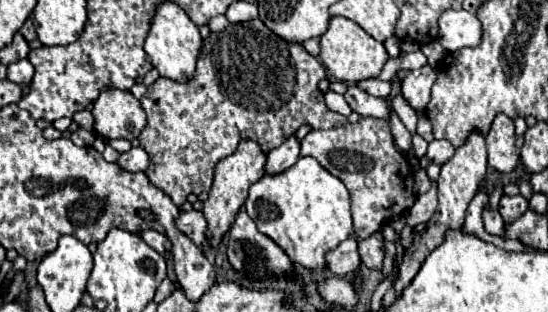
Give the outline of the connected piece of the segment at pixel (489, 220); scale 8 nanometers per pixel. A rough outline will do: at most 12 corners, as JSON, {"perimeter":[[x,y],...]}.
{"perimeter":[[484,207],[482,219],[488,235],[506,233],[498,211]]}

